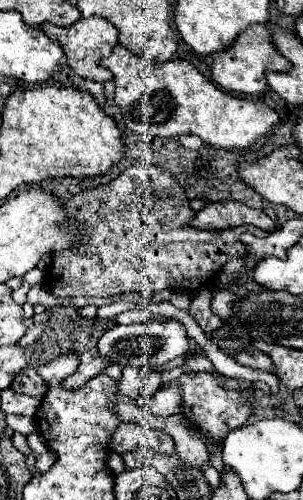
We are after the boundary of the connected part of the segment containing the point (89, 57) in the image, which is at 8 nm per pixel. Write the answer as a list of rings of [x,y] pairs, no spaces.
[[[105,17],[79,19],[77,23],[73,23],[73,25],[69,25],[69,27],[63,27],[63,29],[61,29],[61,27],[55,27],[55,25],[51,25],[51,23],[43,23],[41,29],[43,29],[49,37],[57,39],[57,41],[63,45],[65,55],[67,55],[67,65],[69,65],[79,77],[91,79],[91,81],[99,81],[99,83],[105,83],[105,81],[113,79],[111,71],[99,65],[99,61],[101,61],[103,57],[109,57],[111,51],[113,51],[113,47],[119,43],[119,39],[117,39],[117,29],[115,29]]]

